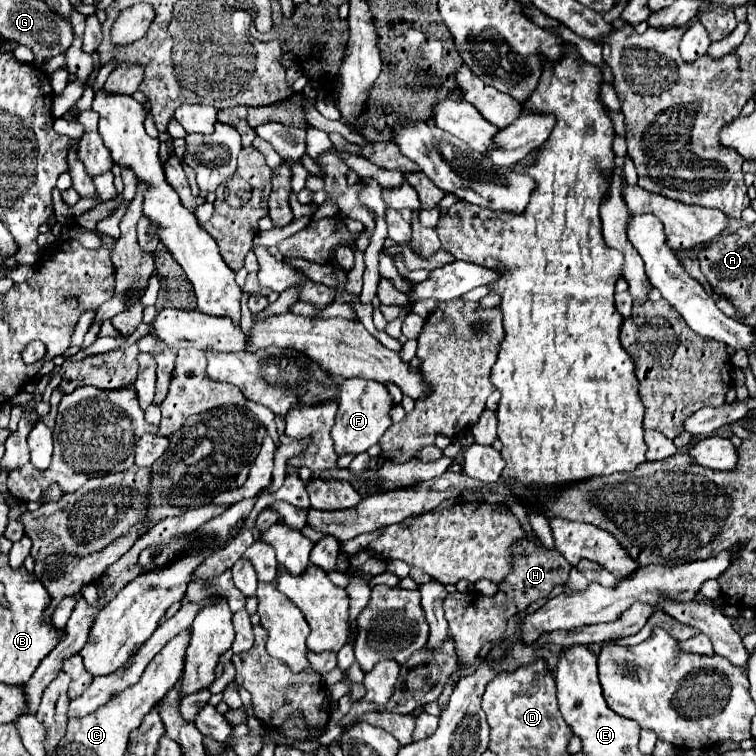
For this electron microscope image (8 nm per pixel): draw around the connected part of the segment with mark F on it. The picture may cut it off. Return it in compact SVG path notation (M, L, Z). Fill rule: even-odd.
M351 377L341 383L341 397L339 397L339 411L335 417L335 425L331 431L331 437L335 441L335 451L339 455L345 453L363 453L371 445L379 441L379 437L387 431L391 425L389 411L393 407L393 399L389 395L389 389L381 383L361 379L361 377Z

